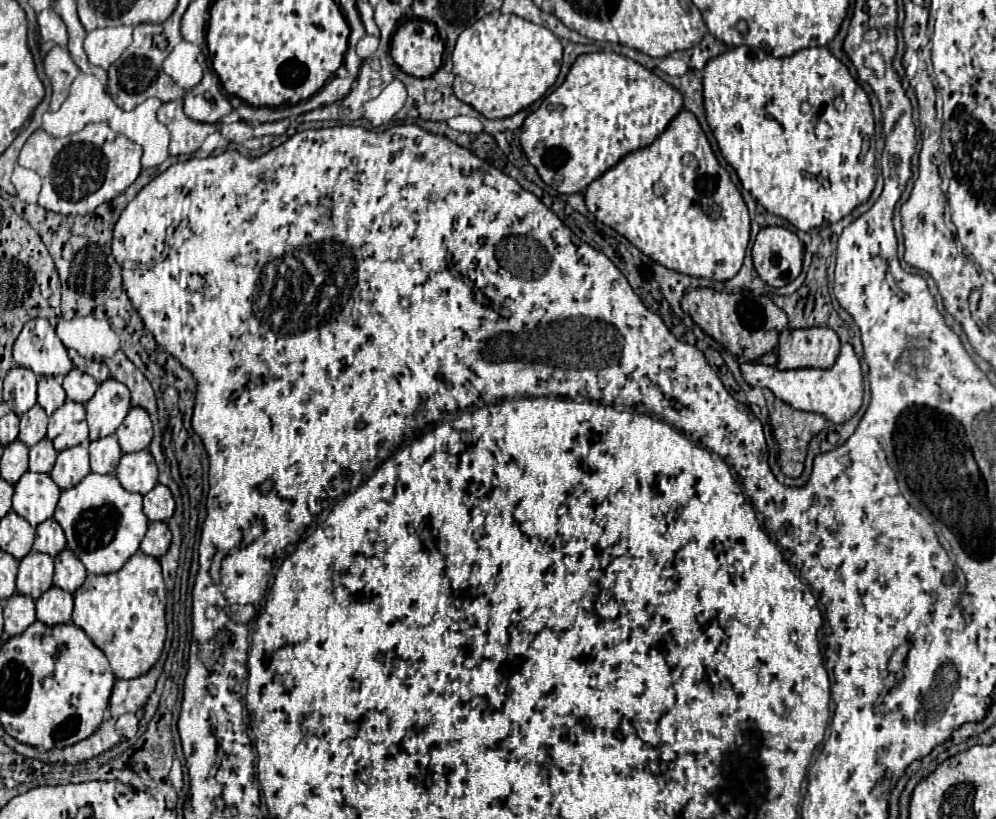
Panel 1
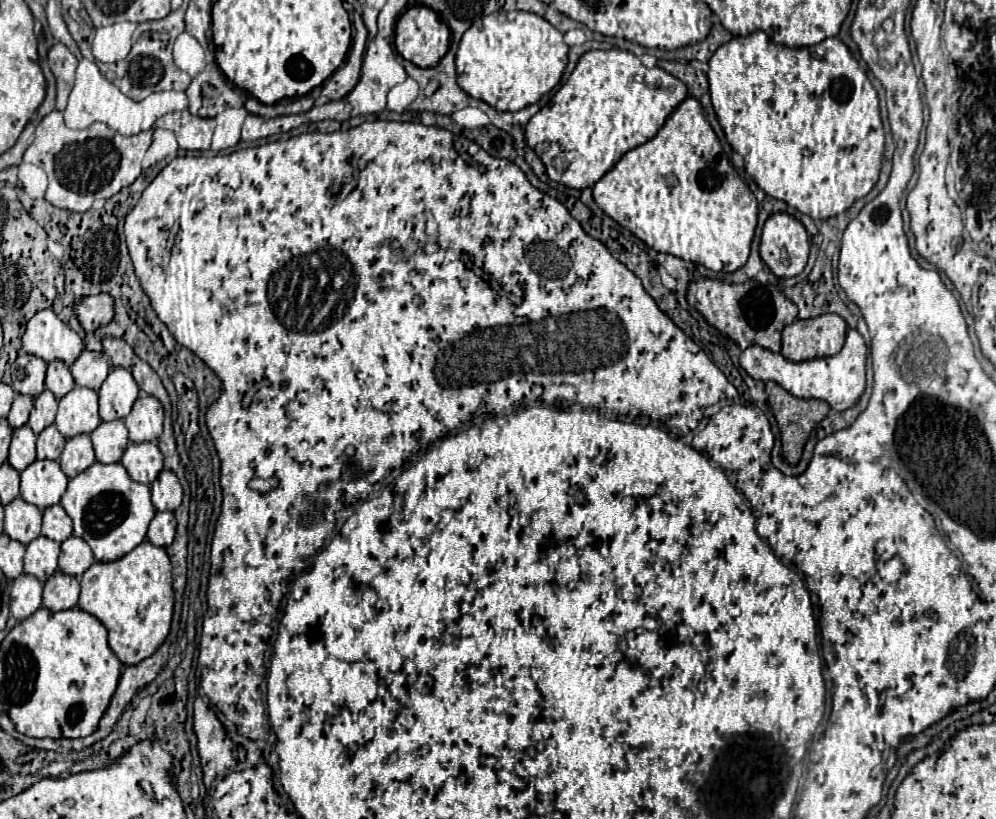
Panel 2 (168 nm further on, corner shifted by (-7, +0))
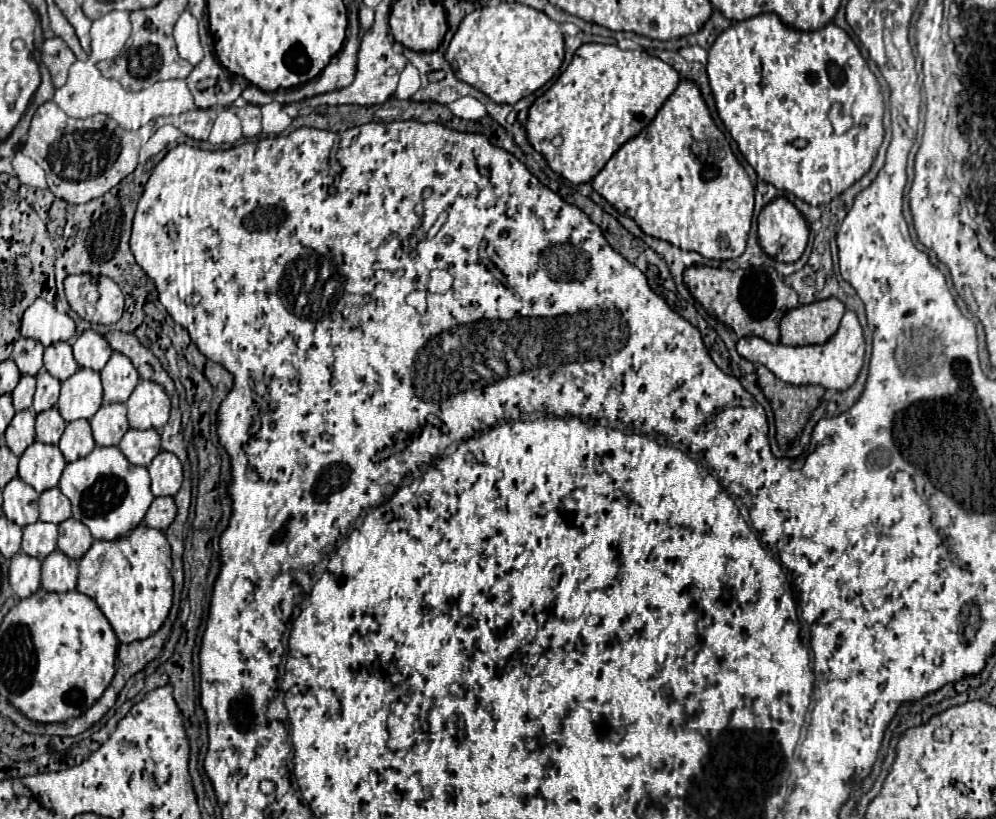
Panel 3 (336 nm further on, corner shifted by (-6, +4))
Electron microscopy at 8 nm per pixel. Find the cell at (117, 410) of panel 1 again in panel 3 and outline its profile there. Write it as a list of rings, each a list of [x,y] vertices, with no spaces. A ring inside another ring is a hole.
[[[114,352],[106,366],[100,370],[104,386],[104,402],[126,402],[136,384],[140,382],[138,370],[122,352]]]

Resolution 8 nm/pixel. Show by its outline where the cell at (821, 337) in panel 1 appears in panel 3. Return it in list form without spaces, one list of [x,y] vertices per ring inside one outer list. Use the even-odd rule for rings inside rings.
[[[838,298],[792,308],[780,320],[780,342],[786,346],[822,344],[838,330],[842,316],[844,304]]]

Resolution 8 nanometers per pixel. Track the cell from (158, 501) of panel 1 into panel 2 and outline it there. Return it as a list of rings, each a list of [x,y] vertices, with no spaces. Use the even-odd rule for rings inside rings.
[[[163,470],[159,478],[151,484],[151,502],[159,512],[175,512],[181,506],[183,488],[173,472]]]

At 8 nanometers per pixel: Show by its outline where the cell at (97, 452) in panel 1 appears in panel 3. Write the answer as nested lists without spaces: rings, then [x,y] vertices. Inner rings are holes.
[[[102,404],[90,420],[94,440],[98,446],[116,446],[122,434],[130,428],[126,420],[126,404]]]

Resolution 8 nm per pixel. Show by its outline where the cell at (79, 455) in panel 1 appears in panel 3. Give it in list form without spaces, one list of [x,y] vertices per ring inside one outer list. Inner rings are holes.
[[[88,420],[68,422],[58,446],[60,446],[66,462],[74,462],[74,460],[84,458],[86,454],[90,454],[90,450],[94,448],[90,422]]]

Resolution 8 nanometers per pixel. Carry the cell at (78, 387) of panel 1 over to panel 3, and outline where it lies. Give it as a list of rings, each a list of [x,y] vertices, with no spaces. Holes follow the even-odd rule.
[[[92,328],[84,330],[72,348],[74,348],[74,358],[82,368],[92,368],[98,372],[112,356],[112,348],[110,348],[108,340]]]

